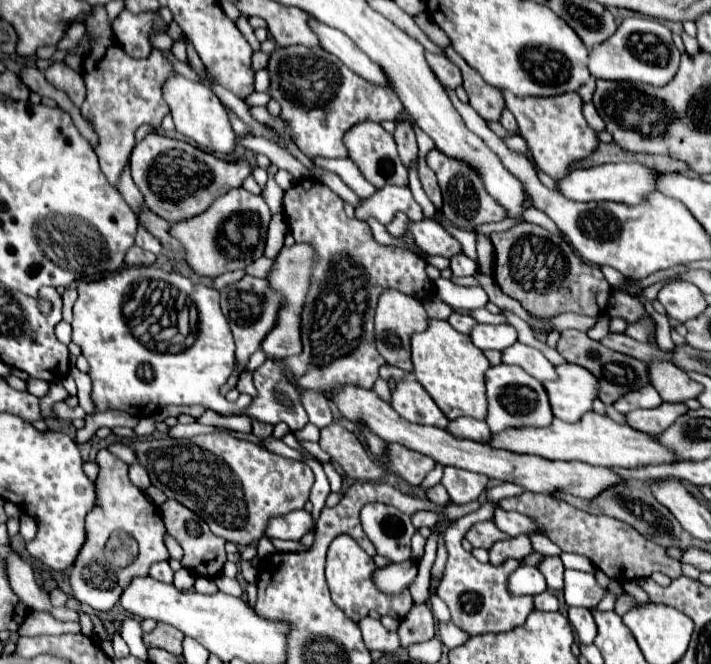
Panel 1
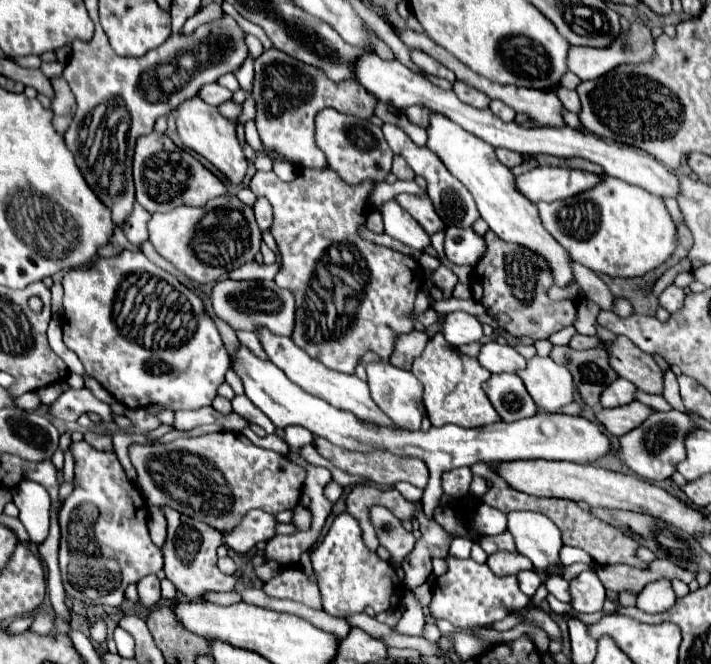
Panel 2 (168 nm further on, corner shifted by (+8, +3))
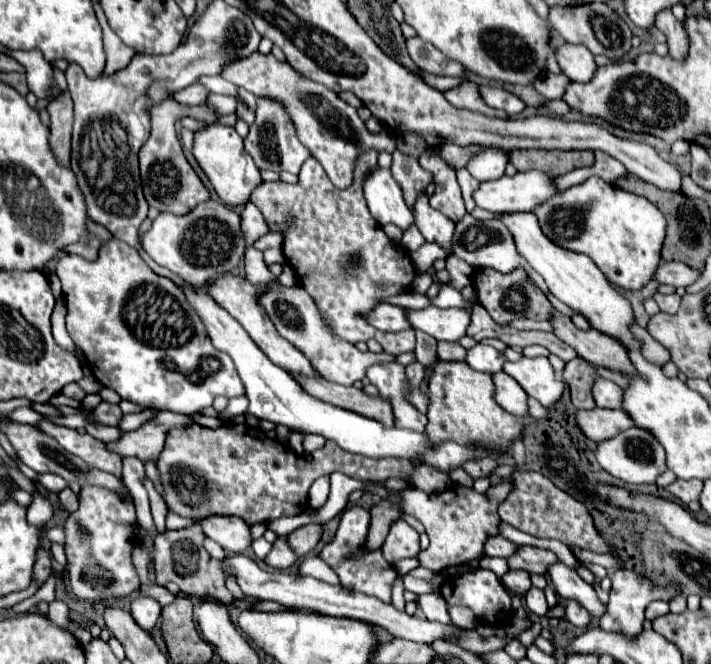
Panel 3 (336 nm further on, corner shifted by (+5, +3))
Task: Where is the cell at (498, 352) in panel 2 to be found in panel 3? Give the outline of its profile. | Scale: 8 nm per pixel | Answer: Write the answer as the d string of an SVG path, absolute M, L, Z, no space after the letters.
M476 344L474 348L468 350L466 362L480 372L488 372L488 374L496 374L502 370L506 356L502 352L498 352L492 346L484 346L484 344Z

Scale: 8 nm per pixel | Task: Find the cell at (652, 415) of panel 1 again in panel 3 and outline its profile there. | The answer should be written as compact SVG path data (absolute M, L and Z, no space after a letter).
M606 408L578 410L576 422L578 422L580 430L596 442L614 438L620 432L634 426L634 420L624 410L606 410Z

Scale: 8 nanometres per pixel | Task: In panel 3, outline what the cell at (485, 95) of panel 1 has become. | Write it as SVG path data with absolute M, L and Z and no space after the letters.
M464 78L460 86L444 92L446 100L452 104L452 106L460 106L460 108L466 108L466 110L472 110L472 112L480 112L484 116L494 116L494 118L508 118L508 114L502 114L502 110L494 110L490 106L486 106L486 102L482 100L480 96L480 88L476 82Z

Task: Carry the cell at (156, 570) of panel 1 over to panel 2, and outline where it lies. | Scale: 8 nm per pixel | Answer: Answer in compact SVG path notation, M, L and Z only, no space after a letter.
M145 576L143 580L137 582L137 590L139 590L139 604L147 610L151 610L159 600L161 600L161 594L159 594L159 578L157 576Z

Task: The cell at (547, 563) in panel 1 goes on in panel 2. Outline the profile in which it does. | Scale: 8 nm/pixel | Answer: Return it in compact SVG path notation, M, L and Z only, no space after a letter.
M547 576L545 578L545 586L549 590L549 594L553 594L557 600L569 604L571 596L569 596L569 582L559 578L559 576Z

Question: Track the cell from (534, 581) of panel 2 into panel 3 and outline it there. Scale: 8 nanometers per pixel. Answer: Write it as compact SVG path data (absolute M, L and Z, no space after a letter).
M530 588L528 592L526 592L526 596L524 596L524 600L526 600L526 606L528 606L528 610L532 612L532 614L546 614L548 612L548 604L546 604L546 598L544 598L544 590L540 590L540 588Z

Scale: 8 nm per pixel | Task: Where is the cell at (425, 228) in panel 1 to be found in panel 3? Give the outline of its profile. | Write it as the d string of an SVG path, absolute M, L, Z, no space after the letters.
M376 168L372 174L368 174L364 182L364 194L370 212L374 214L378 224L394 224L402 232L406 232L414 224L412 212L408 210L402 198L402 190L398 182L392 178L390 170Z

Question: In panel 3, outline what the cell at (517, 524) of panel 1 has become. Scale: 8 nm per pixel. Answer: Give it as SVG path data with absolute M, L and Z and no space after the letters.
M558 560L558 562L548 566L548 576L550 576L550 582L556 588L556 594L560 598L578 600L594 616L604 614L606 608L600 604L600 600L596 596L596 590L590 584L586 584L574 568L570 568L562 560Z

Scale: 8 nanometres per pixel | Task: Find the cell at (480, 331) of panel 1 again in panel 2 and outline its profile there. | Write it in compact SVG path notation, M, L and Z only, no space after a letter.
M449 312L441 326L441 334L455 348L481 340L483 328L481 322L467 312Z

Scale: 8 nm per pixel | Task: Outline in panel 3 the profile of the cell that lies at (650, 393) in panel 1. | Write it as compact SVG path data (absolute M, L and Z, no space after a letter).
M600 378L594 384L594 400L600 408L620 408L622 406L622 388L606 378Z

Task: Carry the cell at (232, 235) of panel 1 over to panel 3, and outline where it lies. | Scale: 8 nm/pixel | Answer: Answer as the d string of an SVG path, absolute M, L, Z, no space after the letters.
M216 200L202 202L184 216L170 212L158 214L158 218L152 222L150 232L144 234L142 246L154 258L154 262L172 270L194 286L204 286L208 280L230 274L248 250L240 214Z

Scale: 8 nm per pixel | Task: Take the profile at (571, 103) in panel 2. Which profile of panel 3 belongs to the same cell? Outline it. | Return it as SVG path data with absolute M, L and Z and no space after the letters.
M546 74L542 78L538 78L538 82L534 82L534 88L548 100L558 100L562 98L566 86L570 84L570 78L566 78L564 74Z

